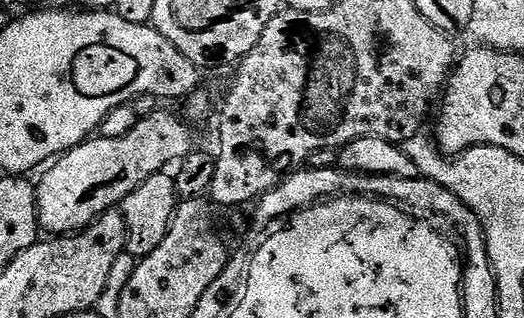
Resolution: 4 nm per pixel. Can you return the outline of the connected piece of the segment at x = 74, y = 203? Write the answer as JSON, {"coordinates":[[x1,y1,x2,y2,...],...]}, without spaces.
{"coordinates":[[156,112,140,119,122,138,90,137,79,146,65,151,44,171,41,182,36,183,37,188,37,220,42,231,49,236,69,236,80,232,90,222,97,221,102,214,114,209,139,184,143,184,152,176,160,174,166,168,180,163,194,153,193,134,188,126,180,122,173,114]]}

